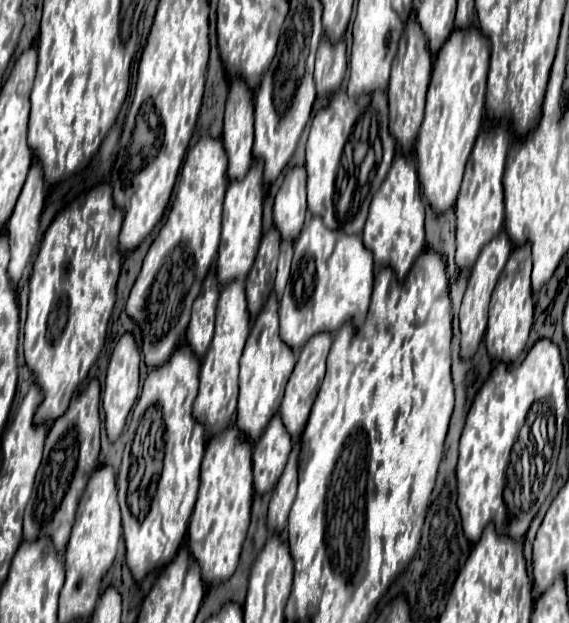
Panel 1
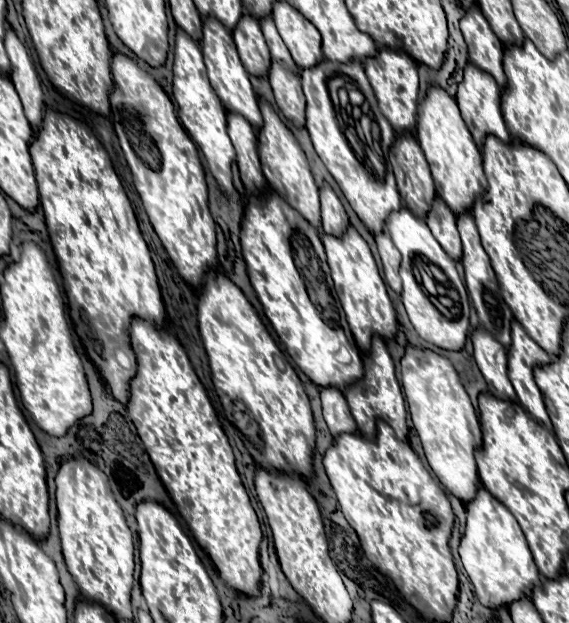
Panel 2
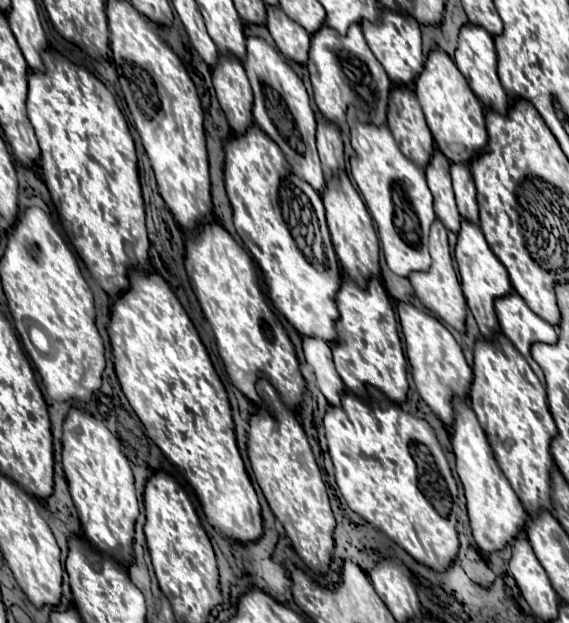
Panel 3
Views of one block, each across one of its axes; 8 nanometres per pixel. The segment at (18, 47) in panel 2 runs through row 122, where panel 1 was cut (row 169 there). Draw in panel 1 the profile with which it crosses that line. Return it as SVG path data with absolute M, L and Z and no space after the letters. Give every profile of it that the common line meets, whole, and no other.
M32 164L30 172L28 172L28 178L26 178L26 184L22 188L22 194L18 198L18 204L14 208L14 214L12 214L12 218L8 220L8 226L6 226L8 238L10 238L10 254L12 254L8 274L10 274L14 286L22 278L24 268L28 266L28 260L34 252L36 242L38 242L38 228L40 228L40 214L42 214L42 208L44 208L44 198L46 198L46 182L44 182L42 170L40 170L38 164Z

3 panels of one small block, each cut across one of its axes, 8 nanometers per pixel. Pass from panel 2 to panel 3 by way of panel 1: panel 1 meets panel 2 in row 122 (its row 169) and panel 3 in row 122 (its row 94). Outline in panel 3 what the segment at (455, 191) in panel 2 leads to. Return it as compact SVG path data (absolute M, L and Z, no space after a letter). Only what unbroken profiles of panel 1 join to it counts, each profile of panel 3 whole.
M434 50L428 54L422 74L416 80L416 96L426 114L426 122L432 130L432 136L440 148L440 152L452 164L470 162L478 150L482 150L488 142L486 124L484 124L484 108L480 100L470 90L466 78L458 72L456 64L442 50Z

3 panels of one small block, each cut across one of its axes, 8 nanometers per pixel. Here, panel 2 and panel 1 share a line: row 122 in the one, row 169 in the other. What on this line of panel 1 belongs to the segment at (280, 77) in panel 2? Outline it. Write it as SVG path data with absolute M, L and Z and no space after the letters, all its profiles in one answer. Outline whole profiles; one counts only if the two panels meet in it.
M302 166L292 168L276 194L274 202L274 226L282 240L296 242L306 220L306 170Z

